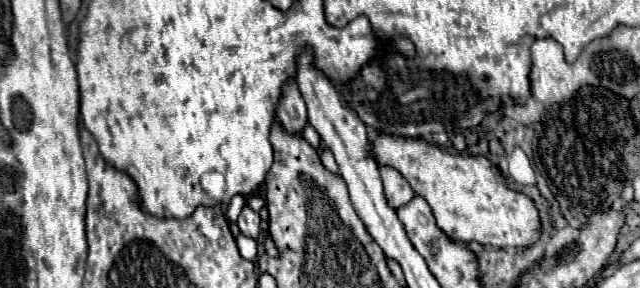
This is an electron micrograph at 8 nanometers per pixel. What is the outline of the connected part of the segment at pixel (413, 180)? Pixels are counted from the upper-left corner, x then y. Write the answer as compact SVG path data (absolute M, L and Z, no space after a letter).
M379 135L371 141L371 151L379 167L397 169L411 185L413 193L423 197L437 221L437 227L453 241L477 241L483 247L523 249L539 237L539 213L535 203L505 187L495 177L497 169L487 157L453 155L425 139L405 139Z

